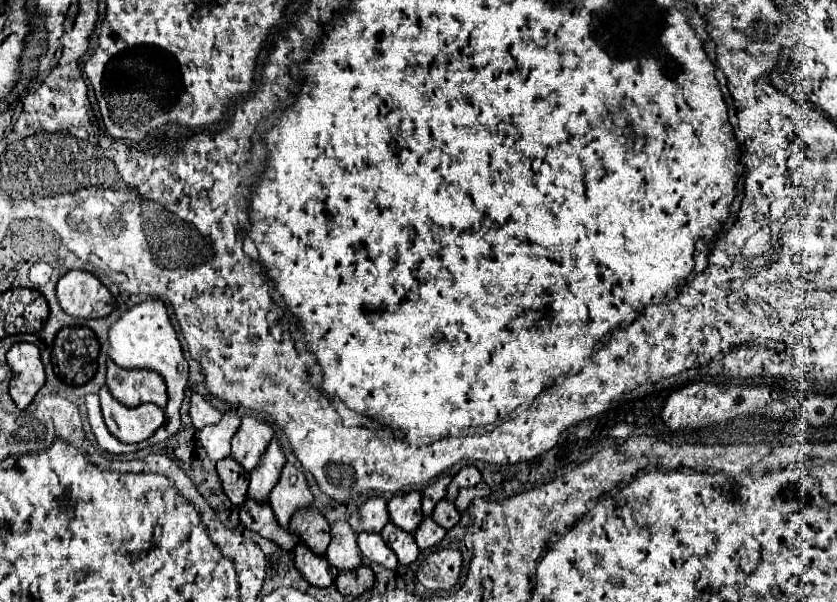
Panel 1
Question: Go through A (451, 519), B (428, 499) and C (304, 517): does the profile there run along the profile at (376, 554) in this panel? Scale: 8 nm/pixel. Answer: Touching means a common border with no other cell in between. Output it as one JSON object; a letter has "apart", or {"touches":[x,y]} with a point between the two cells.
{"A":"apart","B":"apart","C":"apart"}

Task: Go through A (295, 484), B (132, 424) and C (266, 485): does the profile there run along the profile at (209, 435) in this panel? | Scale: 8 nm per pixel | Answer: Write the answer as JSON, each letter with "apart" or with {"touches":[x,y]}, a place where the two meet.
{"A":"apart","B":"apart","C":"apart"}

